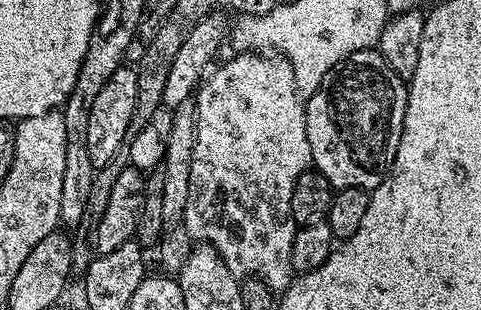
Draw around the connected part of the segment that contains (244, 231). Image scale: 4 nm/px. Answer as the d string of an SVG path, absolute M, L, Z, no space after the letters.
M238 52L233 56L235 58L228 59L222 67L219 65L199 85L196 91L196 113L194 115L196 136L194 137L194 151L192 152L192 168L188 172L188 204L184 208L180 222L181 225L185 226L186 232L195 243L209 244L214 247L216 253L222 257L224 264L235 278L239 280L259 278L269 290L281 292L292 281L290 257L292 256L292 240L296 229L294 213L290 210L292 208L292 188L296 188L296 180L311 165L310 145L306 131L306 107L298 89L294 86L292 66L288 64L286 58L271 56L266 52Z

